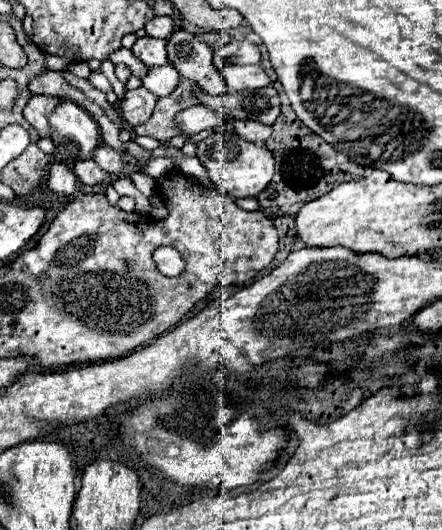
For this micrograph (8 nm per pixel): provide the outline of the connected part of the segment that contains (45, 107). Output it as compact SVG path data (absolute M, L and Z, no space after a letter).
M33 96L29 100L29 104L23 108L23 116L25 120L39 132L41 138L49 138L51 136L51 128L49 128L49 116L55 110L55 106L59 104L59 98L51 98L51 96Z

